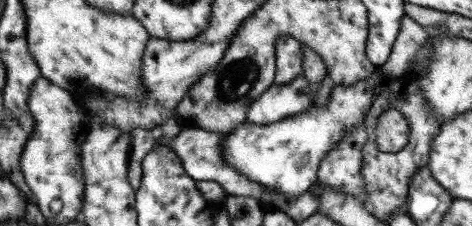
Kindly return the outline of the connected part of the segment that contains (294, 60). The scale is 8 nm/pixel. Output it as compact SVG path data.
M279 35L274 42L275 84L287 84L302 74L300 42L287 35Z

